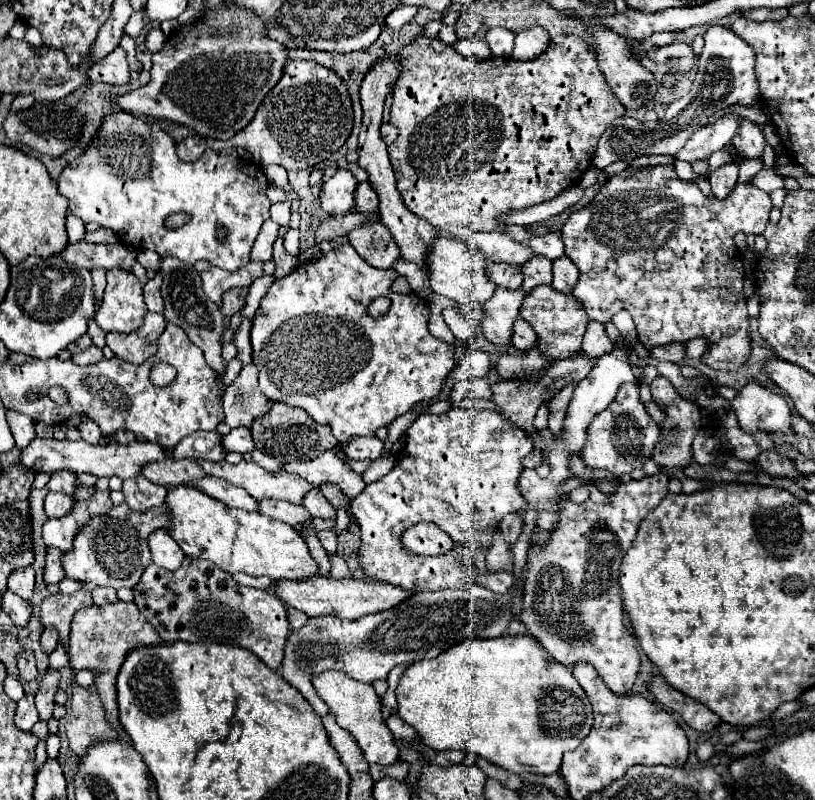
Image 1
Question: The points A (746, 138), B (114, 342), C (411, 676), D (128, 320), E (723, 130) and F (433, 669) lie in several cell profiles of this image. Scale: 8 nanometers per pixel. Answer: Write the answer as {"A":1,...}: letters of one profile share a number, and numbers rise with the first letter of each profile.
{"A":1,"B":2,"C":3,"D":4,"E":5,"F":3}

